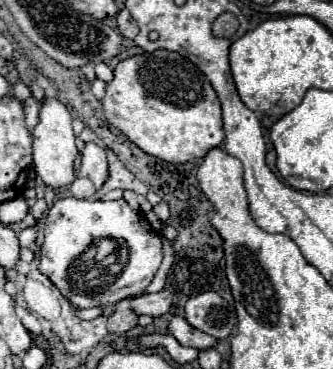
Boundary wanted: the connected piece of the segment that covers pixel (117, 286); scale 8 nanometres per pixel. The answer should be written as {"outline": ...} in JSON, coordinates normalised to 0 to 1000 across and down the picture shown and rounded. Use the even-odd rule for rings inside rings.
{"outline":[[[198,531],[138,580],[114,732],[216,829],[312,835],[426,791],[474,737],[486,694],[480,634],[372,537],[312,547]]]}

